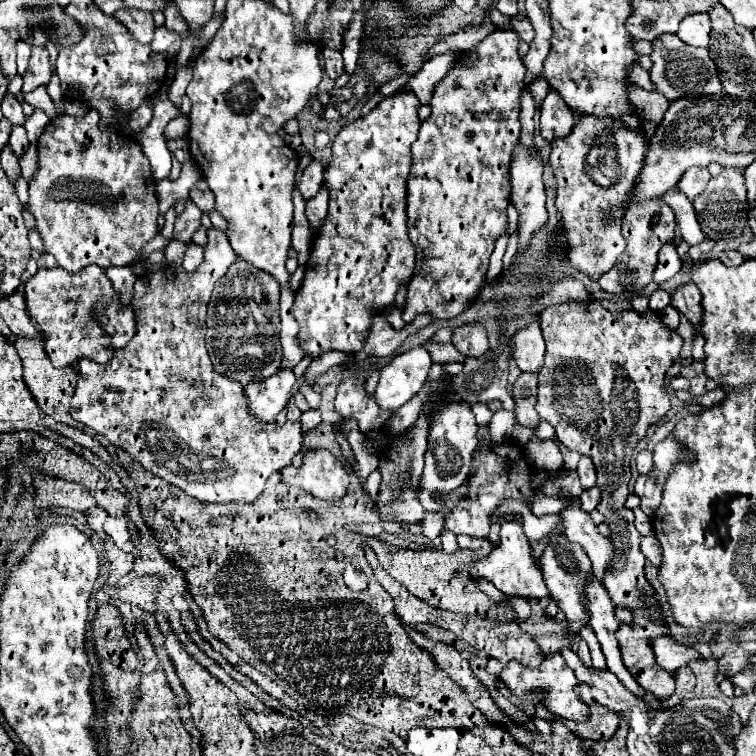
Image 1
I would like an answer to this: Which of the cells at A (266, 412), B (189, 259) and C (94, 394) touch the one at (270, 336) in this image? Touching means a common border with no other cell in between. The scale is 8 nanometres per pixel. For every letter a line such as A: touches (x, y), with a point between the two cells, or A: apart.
A: touches (263, 378)
B: apart
C: touches (206, 328)

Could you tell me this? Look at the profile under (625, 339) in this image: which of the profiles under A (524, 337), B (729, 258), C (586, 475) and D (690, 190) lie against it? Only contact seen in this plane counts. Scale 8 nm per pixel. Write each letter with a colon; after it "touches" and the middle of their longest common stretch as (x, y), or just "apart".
A: touches (545, 346)
B: apart
C: touches (593, 466)
D: apart

